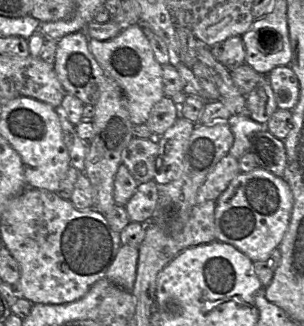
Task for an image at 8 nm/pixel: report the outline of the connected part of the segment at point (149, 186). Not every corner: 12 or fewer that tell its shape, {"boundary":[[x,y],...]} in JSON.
{"boundary":[[155,180],[140,183],[126,203],[132,222],[148,223],[159,199]]}

